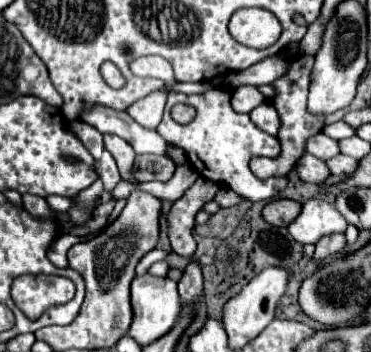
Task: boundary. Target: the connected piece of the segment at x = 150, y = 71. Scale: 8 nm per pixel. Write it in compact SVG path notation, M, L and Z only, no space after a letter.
M144 56L132 62L132 72L136 76L156 76L166 80L166 86L174 84L174 74L172 74L172 64L162 58L162 56Z

